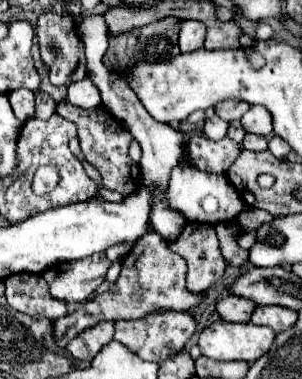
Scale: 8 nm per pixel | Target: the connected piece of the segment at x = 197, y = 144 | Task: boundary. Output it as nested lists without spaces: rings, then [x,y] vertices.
[[[204,136],[204,138],[192,138],[188,144],[190,164],[196,166],[198,170],[216,172],[216,174],[224,174],[234,164],[240,152],[242,146],[230,138],[222,138],[214,142]]]

